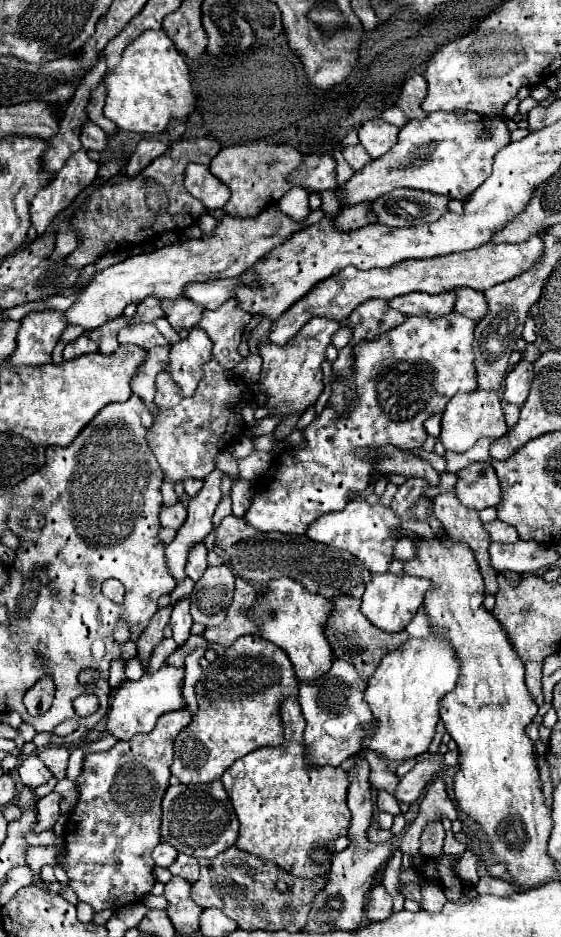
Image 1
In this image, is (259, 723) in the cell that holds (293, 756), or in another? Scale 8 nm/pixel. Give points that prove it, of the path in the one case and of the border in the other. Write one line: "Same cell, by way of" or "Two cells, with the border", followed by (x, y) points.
Two cells, with the border (220, 780), (225, 770), (243, 756), (257, 751), (259, 748), (277, 747), (283, 743), (284, 726), (281, 718), (281, 706), (287, 698), (298, 697)

